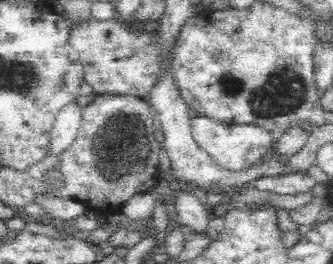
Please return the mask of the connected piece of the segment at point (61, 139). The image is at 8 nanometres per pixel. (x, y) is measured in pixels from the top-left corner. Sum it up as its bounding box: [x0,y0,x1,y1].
[49,101,84,152]

